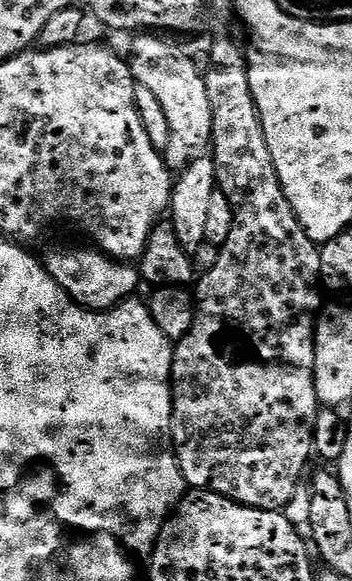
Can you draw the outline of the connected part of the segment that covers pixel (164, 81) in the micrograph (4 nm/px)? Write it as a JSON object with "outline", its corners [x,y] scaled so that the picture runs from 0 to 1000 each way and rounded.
{"outline":[[[449,64],[398,65],[406,65],[395,72],[398,86],[366,100],[372,133],[395,155],[420,155],[446,169],[446,179],[457,179],[469,207],[480,207],[469,284],[489,296],[517,296],[599,258],[605,196],[594,186],[577,127],[554,122],[554,114],[537,102],[494,93],[474,79],[460,79]]]}

